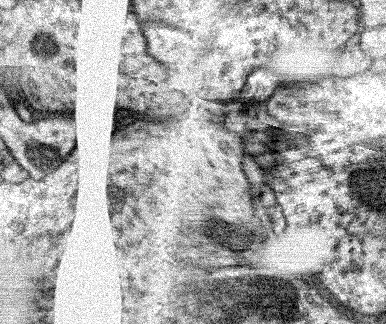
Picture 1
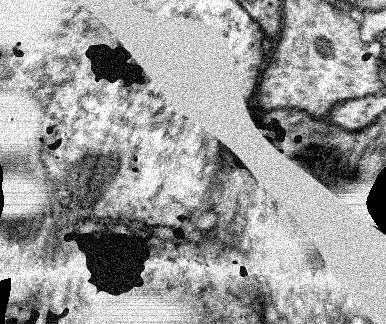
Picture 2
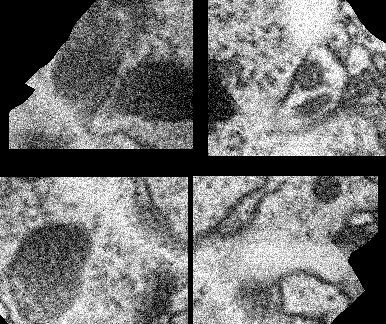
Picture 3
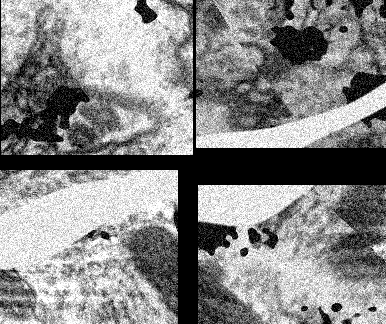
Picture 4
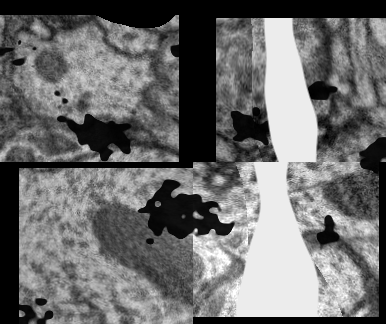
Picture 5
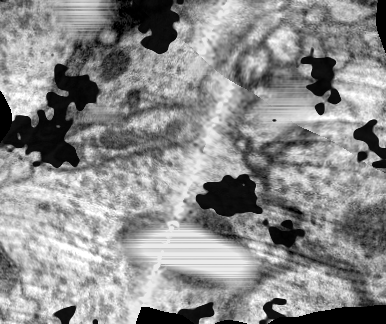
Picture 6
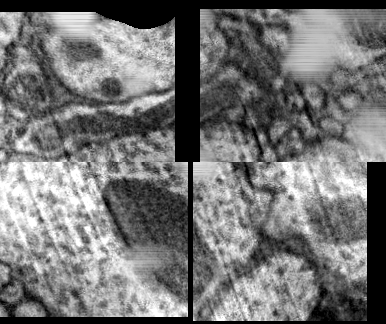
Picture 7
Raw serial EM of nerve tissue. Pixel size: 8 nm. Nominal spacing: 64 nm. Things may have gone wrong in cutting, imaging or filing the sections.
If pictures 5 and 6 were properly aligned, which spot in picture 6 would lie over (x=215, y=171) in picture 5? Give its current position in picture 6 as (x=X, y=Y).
(x=248, y=159)

